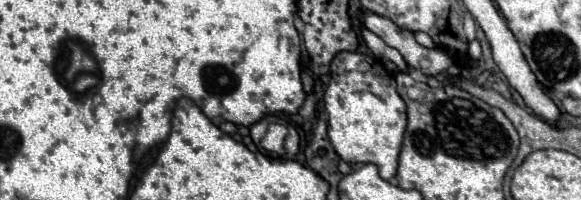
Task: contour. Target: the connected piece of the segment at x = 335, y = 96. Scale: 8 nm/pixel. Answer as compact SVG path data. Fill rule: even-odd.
M394 79L390 81L390 89L380 85L378 93L374 93L374 89L352 89L346 83L346 91L325 91L323 98L325 111L328 111L328 137L336 153L348 163L374 163L386 181L396 175L398 153L406 131L406 103L394 89Z

